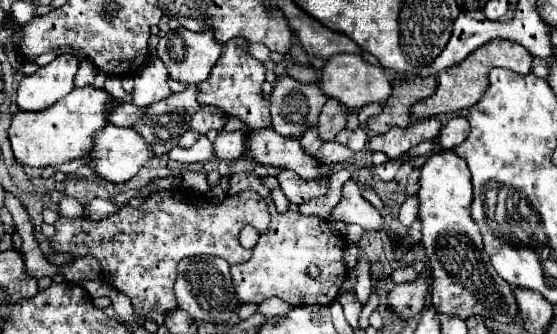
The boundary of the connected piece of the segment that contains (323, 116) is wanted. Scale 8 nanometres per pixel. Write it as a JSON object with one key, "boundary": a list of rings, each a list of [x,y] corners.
{"boundary":[[[328,99],[326,107],[322,109],[322,113],[318,117],[320,139],[332,141],[336,137],[336,133],[346,127],[346,121],[348,121],[346,107],[342,107],[342,103],[334,103],[334,99]]]}

